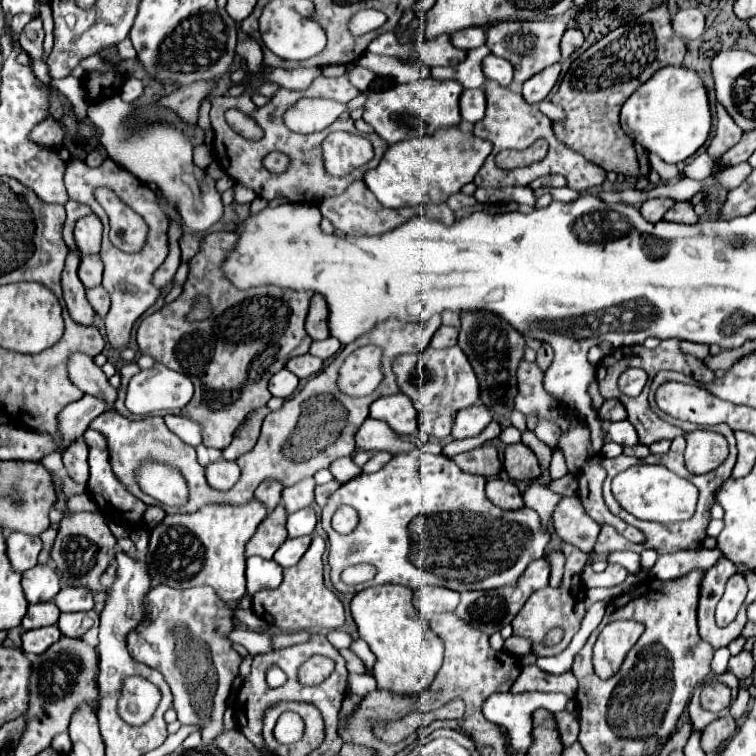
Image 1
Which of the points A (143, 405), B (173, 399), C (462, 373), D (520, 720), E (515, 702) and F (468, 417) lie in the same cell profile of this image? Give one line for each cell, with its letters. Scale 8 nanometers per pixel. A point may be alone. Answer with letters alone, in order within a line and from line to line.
A B
C
D E
F

